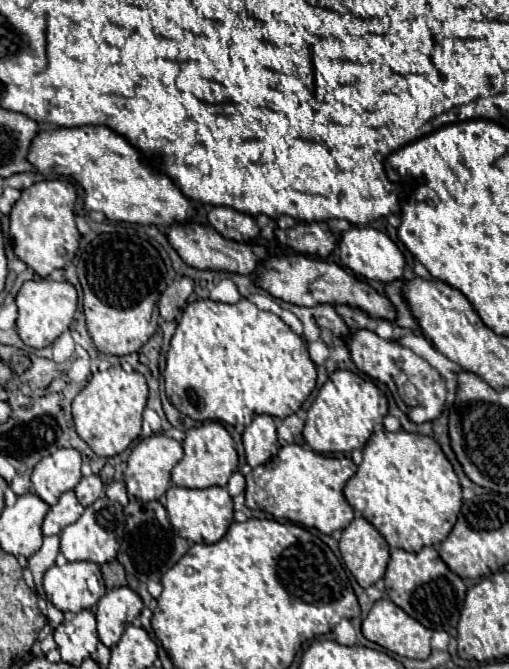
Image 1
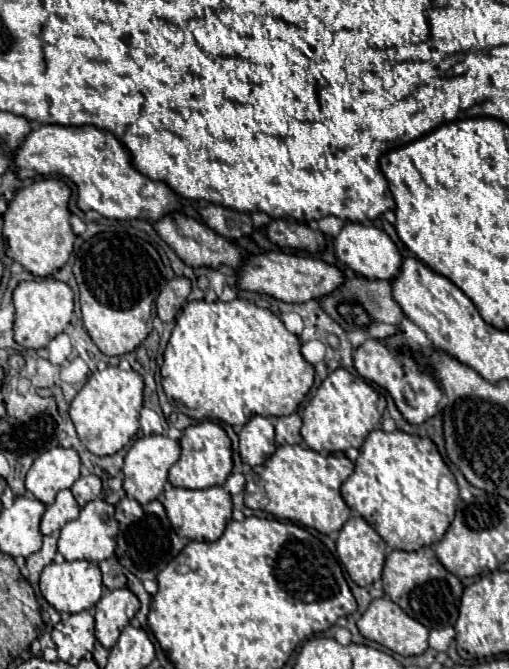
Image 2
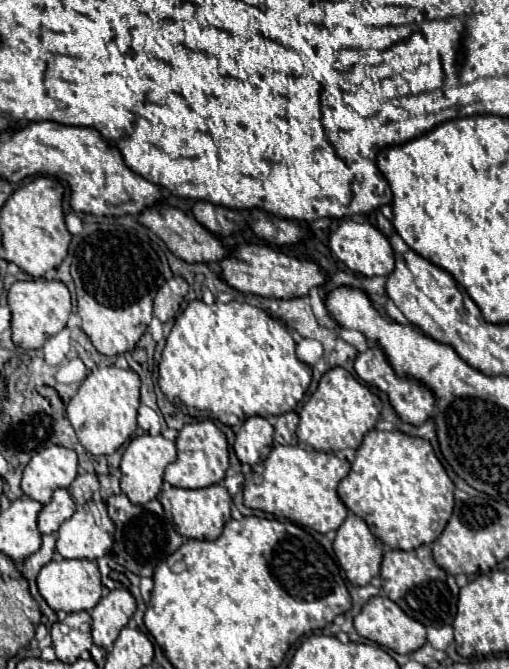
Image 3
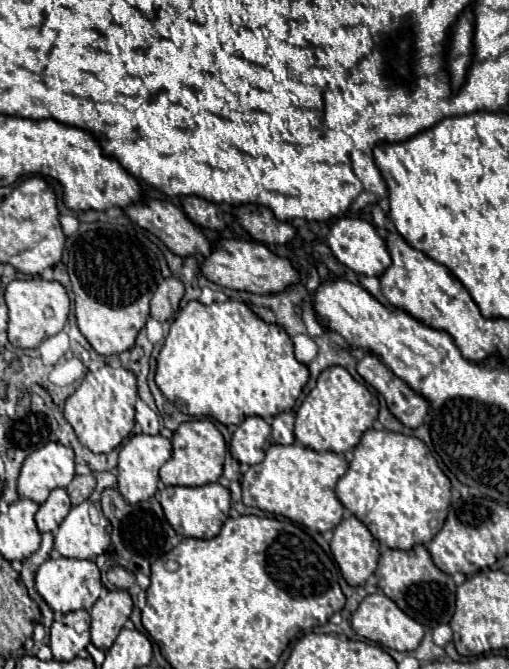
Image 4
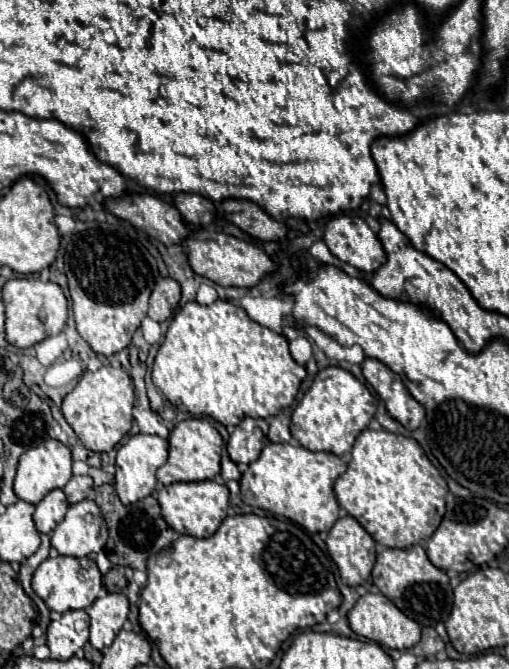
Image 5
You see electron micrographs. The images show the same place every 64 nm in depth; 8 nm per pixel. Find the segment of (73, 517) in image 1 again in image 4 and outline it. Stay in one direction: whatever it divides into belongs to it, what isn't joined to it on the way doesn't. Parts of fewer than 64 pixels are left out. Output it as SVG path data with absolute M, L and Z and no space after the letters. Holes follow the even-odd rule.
M56 488L50 492L48 500L40 504L38 512L36 512L36 524L40 532L54 532L60 522L66 518L66 514L70 512L72 504L70 498L66 494L66 490Z

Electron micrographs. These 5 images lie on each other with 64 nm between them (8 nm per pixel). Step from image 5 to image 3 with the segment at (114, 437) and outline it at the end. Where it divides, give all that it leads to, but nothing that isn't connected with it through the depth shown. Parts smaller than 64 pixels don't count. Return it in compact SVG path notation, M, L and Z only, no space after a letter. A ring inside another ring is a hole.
M114 366L92 370L74 398L66 406L66 416L76 430L80 444L92 454L112 454L136 430L136 410L140 404L140 378L134 370Z

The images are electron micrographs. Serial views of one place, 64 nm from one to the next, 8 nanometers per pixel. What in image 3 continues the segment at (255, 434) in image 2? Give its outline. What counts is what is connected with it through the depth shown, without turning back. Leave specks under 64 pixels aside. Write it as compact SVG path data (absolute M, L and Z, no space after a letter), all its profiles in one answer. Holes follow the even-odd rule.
M262 416L248 418L236 434L234 452L242 464L260 464L272 450L274 428Z

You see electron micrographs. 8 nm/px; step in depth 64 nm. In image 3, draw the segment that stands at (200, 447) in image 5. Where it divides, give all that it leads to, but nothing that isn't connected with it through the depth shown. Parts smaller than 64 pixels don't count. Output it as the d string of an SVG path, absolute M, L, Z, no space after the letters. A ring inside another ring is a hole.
M210 420L184 424L176 438L176 462L164 470L164 482L178 488L206 488L224 480L228 468L228 442L226 436Z

